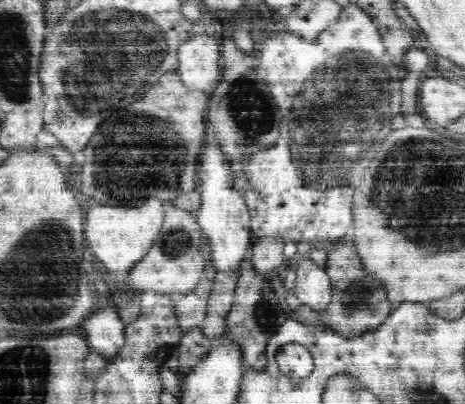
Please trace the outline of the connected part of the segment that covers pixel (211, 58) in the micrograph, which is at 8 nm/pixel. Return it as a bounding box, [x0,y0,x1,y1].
[178,32,223,90]

